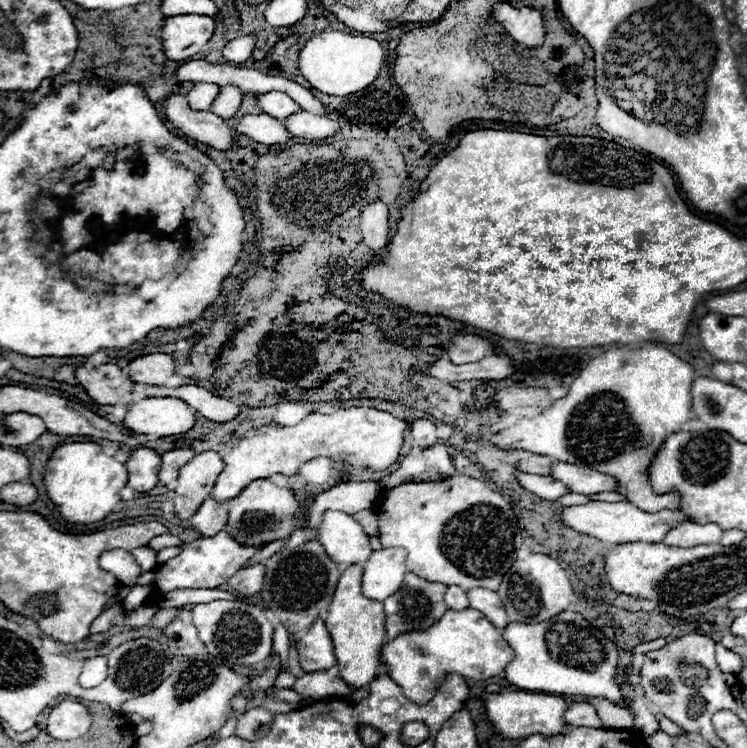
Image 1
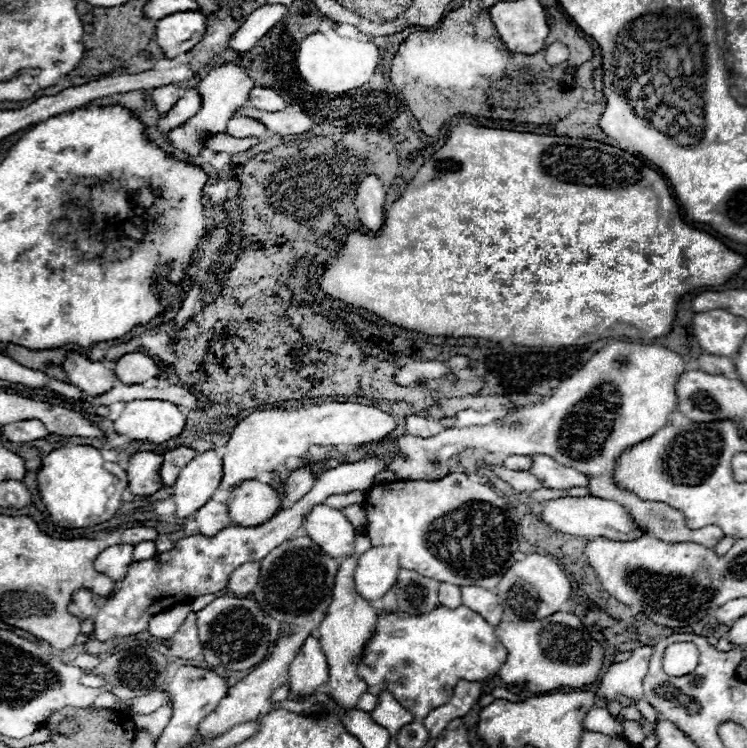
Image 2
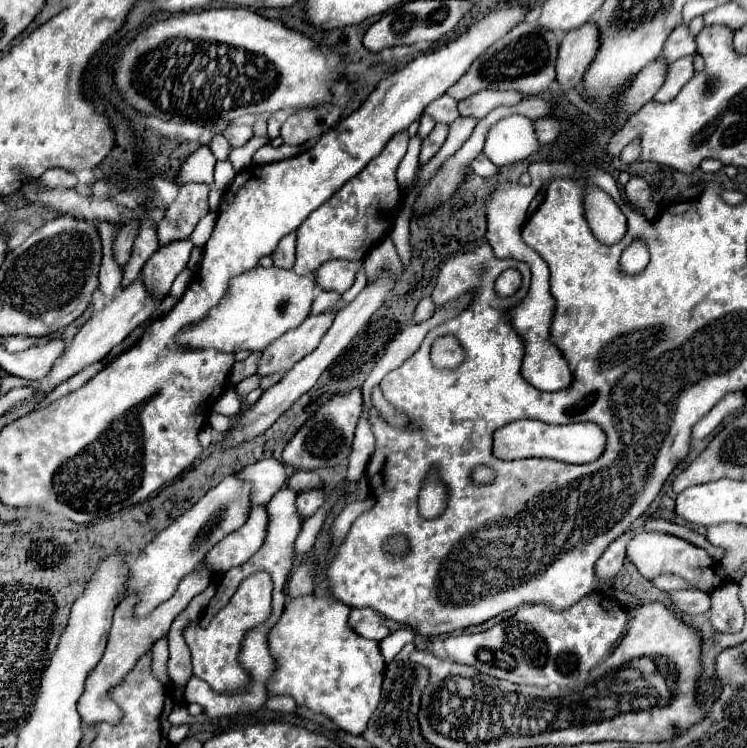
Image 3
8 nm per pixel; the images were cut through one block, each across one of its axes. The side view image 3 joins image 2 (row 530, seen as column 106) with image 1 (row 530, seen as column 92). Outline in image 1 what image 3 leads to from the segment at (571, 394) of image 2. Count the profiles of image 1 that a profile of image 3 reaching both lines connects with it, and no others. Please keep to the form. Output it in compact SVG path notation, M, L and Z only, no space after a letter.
M689 521L682 522L664 536L664 544L668 544L668 546L718 544L723 532L724 530L715 523L699 525Z

